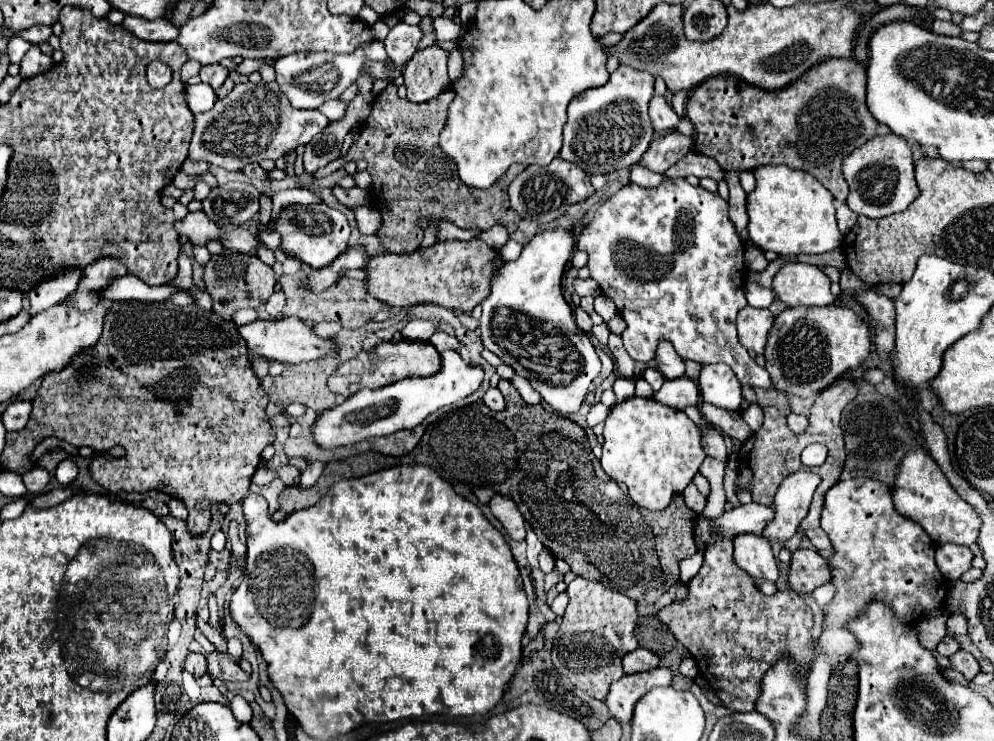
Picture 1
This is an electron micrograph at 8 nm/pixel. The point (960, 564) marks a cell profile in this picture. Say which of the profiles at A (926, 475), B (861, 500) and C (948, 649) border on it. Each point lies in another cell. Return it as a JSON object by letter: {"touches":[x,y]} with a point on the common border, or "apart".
{"A":{"touches":[953,542]},"B":{"touches":[938,567]},"C":"apart"}

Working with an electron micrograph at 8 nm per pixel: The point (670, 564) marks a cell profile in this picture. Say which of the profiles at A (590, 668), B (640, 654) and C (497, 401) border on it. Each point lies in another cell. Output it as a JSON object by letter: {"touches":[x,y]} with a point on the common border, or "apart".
{"A":{"touches":[608,588]},"B":"apart","C":{"touches":[504,400]}}

